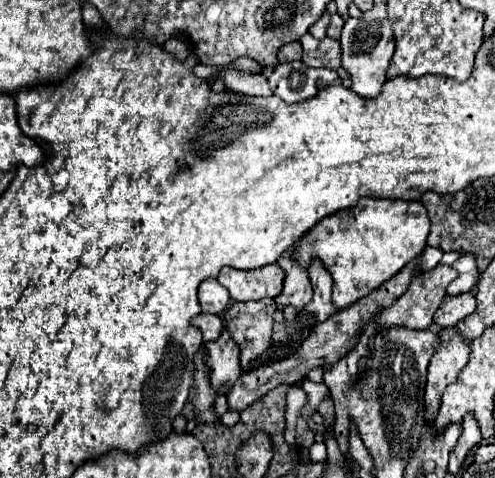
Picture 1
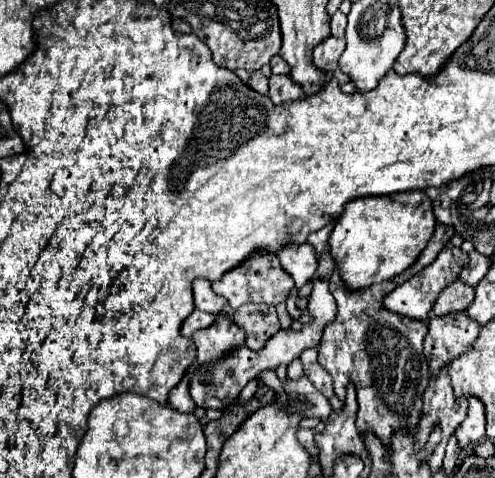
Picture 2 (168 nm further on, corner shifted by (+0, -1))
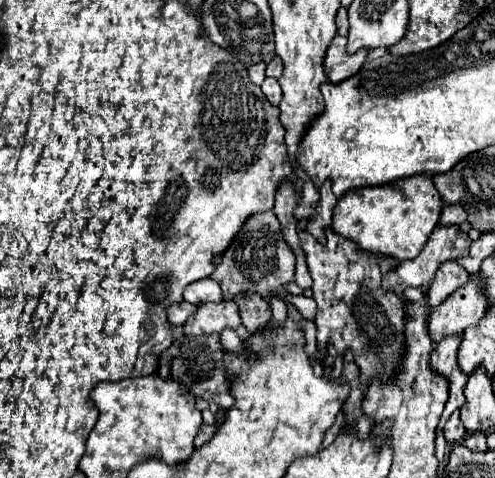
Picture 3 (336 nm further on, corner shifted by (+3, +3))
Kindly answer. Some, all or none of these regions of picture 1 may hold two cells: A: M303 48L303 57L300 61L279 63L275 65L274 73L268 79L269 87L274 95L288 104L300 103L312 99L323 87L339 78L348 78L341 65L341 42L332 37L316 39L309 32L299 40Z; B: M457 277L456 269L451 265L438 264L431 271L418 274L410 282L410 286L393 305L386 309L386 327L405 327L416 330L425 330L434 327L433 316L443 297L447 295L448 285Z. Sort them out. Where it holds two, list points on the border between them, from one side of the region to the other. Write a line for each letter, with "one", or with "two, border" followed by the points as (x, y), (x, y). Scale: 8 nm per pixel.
A: two, border (300, 60), (313, 67), (331, 68), (339, 77)
B: one

